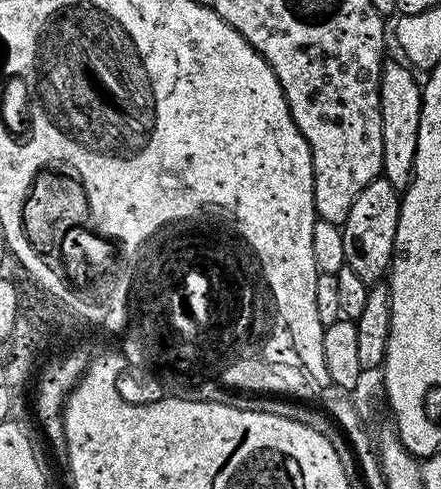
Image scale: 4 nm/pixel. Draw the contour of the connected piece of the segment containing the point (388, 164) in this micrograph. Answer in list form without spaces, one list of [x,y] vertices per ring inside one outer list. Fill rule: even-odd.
[[[384,62],[383,71],[379,74],[379,100],[381,101],[381,157],[383,158],[382,178],[393,185],[400,193],[407,190],[415,172],[417,161],[417,133],[421,129],[421,109],[423,108],[423,88],[420,80],[415,80],[416,72],[406,62]]]

